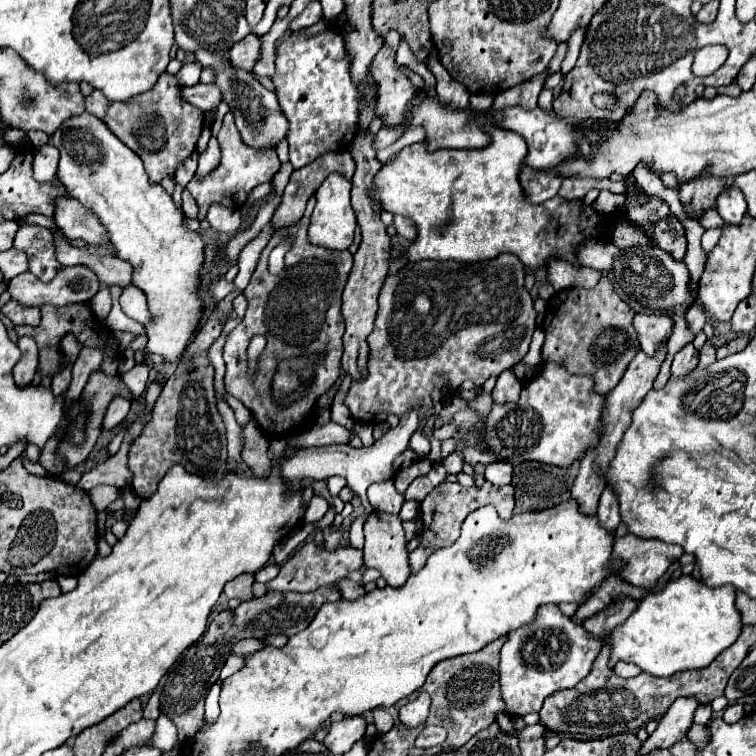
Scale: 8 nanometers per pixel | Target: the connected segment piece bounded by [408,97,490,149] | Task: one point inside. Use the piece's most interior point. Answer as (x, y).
(445, 128)

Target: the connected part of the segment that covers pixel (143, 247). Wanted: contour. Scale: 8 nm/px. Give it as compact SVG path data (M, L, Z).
M82 113L64 121L52 135L52 145L60 151L58 177L70 197L88 205L108 231L116 255L134 267L134 285L140 287L150 305L154 321L146 323L150 353L162 355L166 361L180 361L184 349L192 341L200 321L202 301L196 295L200 267L204 261L204 243L196 231L182 227L184 213L176 209L172 197L148 181L140 157L114 137L106 125Z

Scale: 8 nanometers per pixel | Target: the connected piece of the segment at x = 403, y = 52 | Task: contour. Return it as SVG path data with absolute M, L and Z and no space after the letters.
M402 40L400 41L400 45L396 53L396 62L399 65L405 65L414 73L420 74L428 85L433 87L436 86L436 79L428 68L425 67L426 64L418 63L414 54L409 48L409 45Z

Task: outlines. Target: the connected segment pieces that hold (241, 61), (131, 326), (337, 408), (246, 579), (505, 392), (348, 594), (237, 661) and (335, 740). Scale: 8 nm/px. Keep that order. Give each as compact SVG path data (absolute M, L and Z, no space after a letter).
M250 33L248 37L244 37L242 41L238 41L232 49L230 49L230 61L234 67L238 69L246 69L252 71L256 61L260 59L260 49L262 49L262 41L260 35Z
M112 285L110 287L110 295L112 295L112 311L108 313L108 327L110 329L120 329L120 331L130 331L130 333L136 333L136 335L144 335L144 325L136 323L134 319L126 317L120 303L118 303L118 297L120 297L122 289Z
M346 375L342 380L339 390L337 391L333 404L330 408L331 420L342 425L348 430L352 430L355 421L352 418L348 408L344 404L345 395L350 387L352 379Z
M240 575L224 585L224 595L228 599L236 597L236 599L248 601L252 599L252 583L254 583L254 575Z
M506 369L504 373L498 375L496 387L492 391L492 399L494 399L494 403L512 403L512 401L518 401L520 389L522 389L522 383L514 377L514 373L510 369Z
M350 579L348 581L340 581L336 587L342 593L342 599L346 599L346 601L356 601L356 599L360 599L366 593L360 583L354 583Z
M230 655L226 659L224 666L220 672L220 679L224 680L236 671L240 670L244 665L244 658L241 655Z
M362 715L346 717L340 723L332 723L328 729L328 735L324 739L324 745L332 753L346 753L352 749L356 741L360 741L366 733L366 719Z

